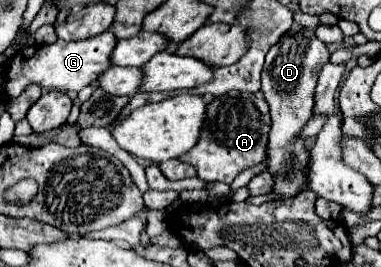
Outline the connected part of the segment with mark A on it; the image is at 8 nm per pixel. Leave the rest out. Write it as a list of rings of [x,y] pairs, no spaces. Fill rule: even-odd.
[[[229,91],[209,103],[201,139],[181,157],[181,161],[195,165],[197,177],[203,181],[231,183],[241,171],[255,167],[265,159],[269,127],[269,107],[261,95]]]

